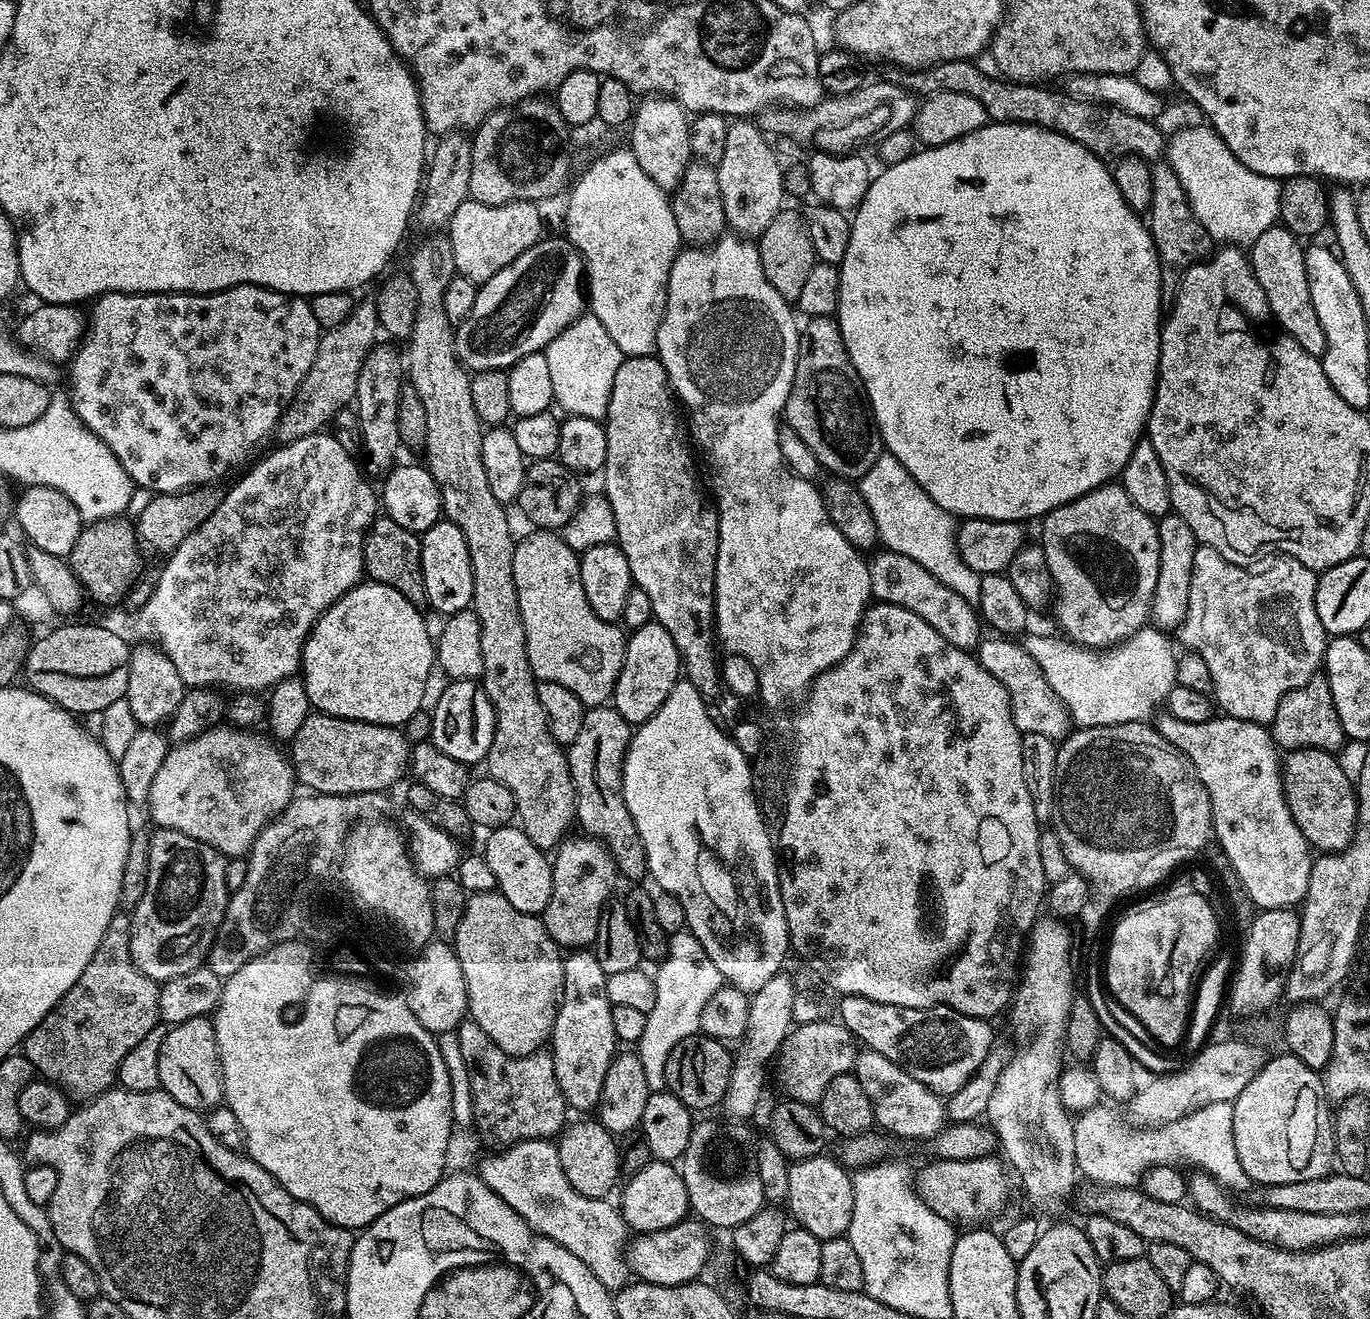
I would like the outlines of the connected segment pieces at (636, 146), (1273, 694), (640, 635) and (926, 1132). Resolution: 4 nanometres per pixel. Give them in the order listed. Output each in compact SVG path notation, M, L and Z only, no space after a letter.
M652 94L639 101L633 115L630 131L630 151L638 158L638 166L658 182L665 190L675 189L688 163L693 159L692 147L688 141L689 113L671 96Z
M1200 544L1194 554L1194 574L1190 574L1190 604L1186 606L1186 616L1178 627L1180 640L1186 646L1184 648L1189 653L1199 655L1202 662L1206 662L1206 670L1210 670L1210 678L1214 678L1212 696L1218 705L1219 711L1225 716L1233 716L1239 720L1249 720L1255 724L1265 726L1271 725L1274 714L1278 714L1278 702L1282 702L1282 698L1287 692L1298 690L1298 686L1302 686L1321 671L1326 647L1326 633L1316 609L1317 573L1312 572L1306 566L1302 566L1302 562L1291 558L1276 558L1269 564L1272 565L1269 568L1262 569L1261 572L1251 572L1248 566L1230 562L1226 558L1222 558L1222 554L1218 554L1218 550Z
M655 622L635 629L627 637L627 642L626 658L622 662L610 704L618 710L618 714L622 714L622 718L626 718L628 724L639 726L660 709L666 698L670 698L670 690L674 690L682 676L682 657L666 626Z
M871 1050L861 1051L856 1059L854 1075L858 1082L862 1082L862 1090L866 1090L866 1096L870 1098L876 1114L875 1123L881 1124L885 1133L893 1132L908 1140L928 1142L946 1127L945 1101L922 1082L910 1078L910 1074L890 1062L890 1058L882 1058L882 1054Z

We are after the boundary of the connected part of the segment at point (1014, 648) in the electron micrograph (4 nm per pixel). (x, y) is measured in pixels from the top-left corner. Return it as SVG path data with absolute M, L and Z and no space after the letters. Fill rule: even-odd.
M992 638L996 640L981 639L974 655L1002 686L1006 686L1006 694L1010 694L1010 710L1014 726L1018 726L1021 734L1046 734L1046 738L1057 742L1063 741L1070 732L1070 719L1067 706L1060 700L1046 676L1039 669L1039 664L1026 650L1012 638Z

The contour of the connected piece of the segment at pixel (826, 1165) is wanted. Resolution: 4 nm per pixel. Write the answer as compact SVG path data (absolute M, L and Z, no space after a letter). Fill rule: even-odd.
M821 1154L818 1156L811 1156L810 1158L806 1158L805 1160L793 1160L787 1166L788 1168L788 1208L787 1211L790 1213L792 1211L792 1216L797 1225L799 1227L804 1228L810 1234L814 1234L814 1238L818 1238L821 1242L829 1240L830 1238L838 1238L839 1236L844 1236L848 1231L848 1227L850 1226L850 1218L854 1214L854 1190L852 1189L852 1177L850 1175L849 1169L845 1167L843 1163L839 1164L836 1160L831 1160L828 1157L828 1154Z

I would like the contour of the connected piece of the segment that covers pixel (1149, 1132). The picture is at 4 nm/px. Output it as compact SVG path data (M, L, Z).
M1231 1101L1226 1103L1211 1103L1210 1106L1200 1107L1184 1116L1177 1122L1164 1124L1158 1129L1137 1129L1129 1125L1122 1126L1116 1124L1115 1116L1106 1108L1099 1104L1095 1108L1090 1108L1081 1113L1073 1125L1074 1134L1074 1154L1077 1171L1092 1182L1100 1184L1101 1187L1130 1188L1135 1187L1148 1168L1154 1165L1171 1164L1175 1165L1176 1160L1186 1160L1192 1162L1201 1171L1206 1171L1217 1181L1223 1184L1227 1190L1242 1194L1242 1191L1251 1189L1252 1183L1246 1170L1242 1167L1242 1162L1238 1159L1238 1152L1234 1147L1233 1136L1233 1106Z

